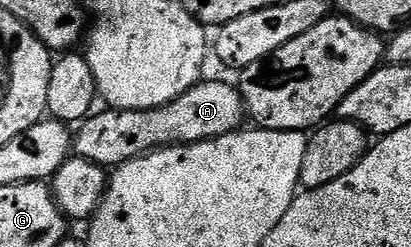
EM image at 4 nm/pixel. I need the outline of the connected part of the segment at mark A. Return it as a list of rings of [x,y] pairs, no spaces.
[[[209,78],[199,80],[184,94],[180,94],[180,98],[159,108],[124,110],[107,107],[105,111],[98,110],[87,116],[77,125],[78,132],[76,128],[72,136],[73,155],[99,164],[105,170],[118,168],[121,164],[127,164],[128,161],[138,156],[145,156],[155,148],[169,148],[179,144],[199,144],[205,140],[215,140],[224,134],[232,134],[243,127],[242,119],[245,121],[248,116],[246,103],[233,83],[225,84],[222,80],[209,80]]]

